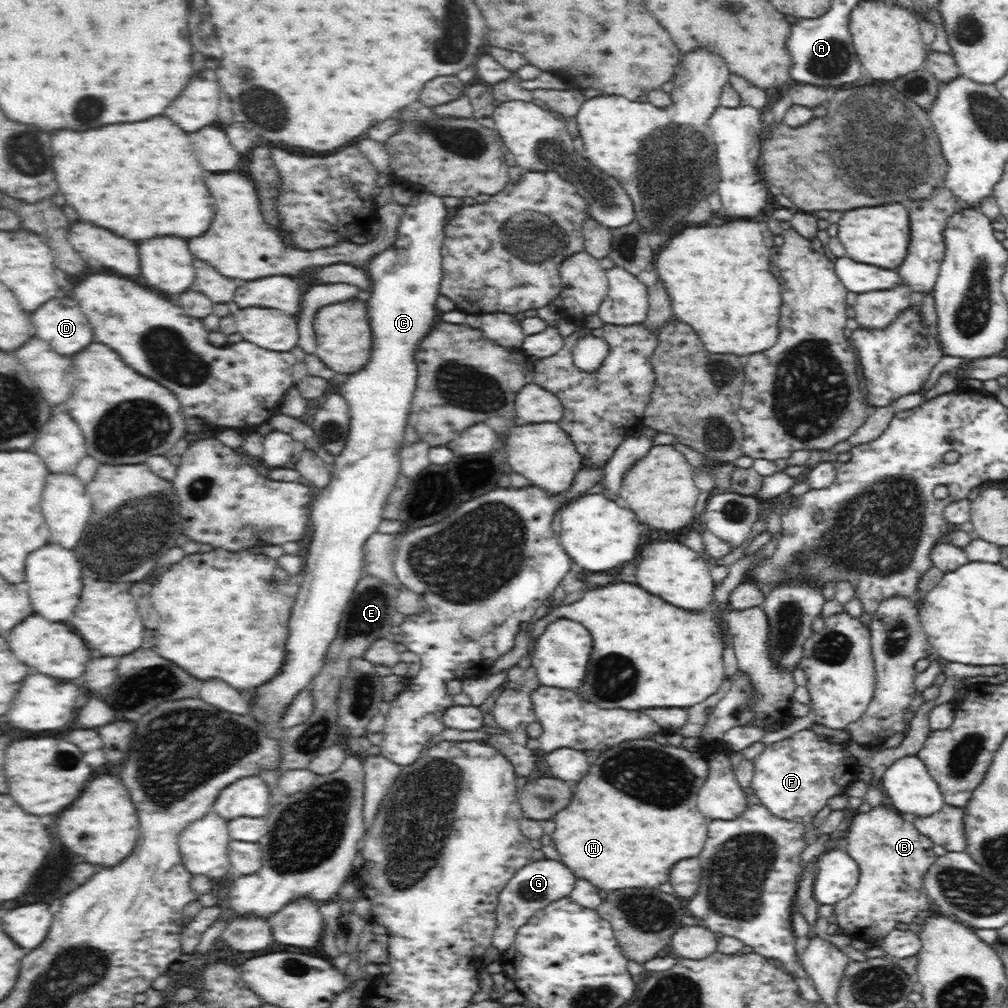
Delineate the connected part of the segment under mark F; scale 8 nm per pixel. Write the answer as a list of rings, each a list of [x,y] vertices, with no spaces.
[[[798,730],[788,738],[768,743],[765,748],[753,758],[753,776],[750,786],[756,790],[758,798],[764,802],[767,810],[775,818],[797,820],[802,824],[810,825],[810,820],[824,808],[826,800],[835,794],[846,793],[847,788],[856,781],[860,768],[858,760],[847,750],[846,743],[833,743],[819,736],[815,730]]]

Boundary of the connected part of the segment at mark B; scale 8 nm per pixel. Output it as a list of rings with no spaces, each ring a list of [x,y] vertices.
[[[885,799],[867,812],[851,812],[852,822],[847,828],[848,854],[858,863],[859,880],[849,897],[834,904],[838,924],[846,934],[870,940],[872,936],[887,936],[898,922],[912,922],[912,918],[928,910],[928,896],[892,896],[892,894],[927,894],[922,886],[922,874],[936,862],[932,839],[923,835],[915,824],[902,817]]]

